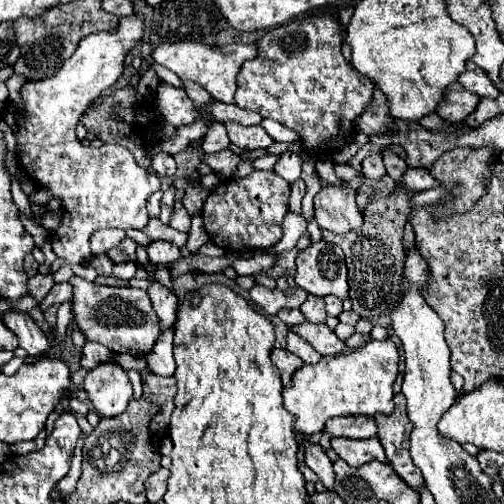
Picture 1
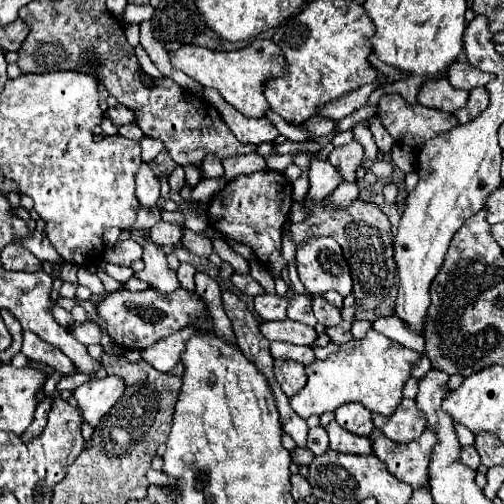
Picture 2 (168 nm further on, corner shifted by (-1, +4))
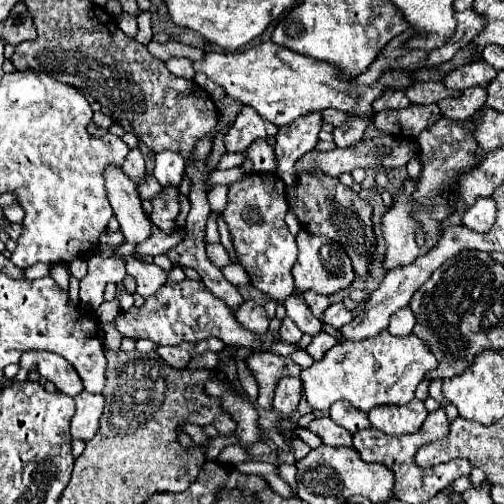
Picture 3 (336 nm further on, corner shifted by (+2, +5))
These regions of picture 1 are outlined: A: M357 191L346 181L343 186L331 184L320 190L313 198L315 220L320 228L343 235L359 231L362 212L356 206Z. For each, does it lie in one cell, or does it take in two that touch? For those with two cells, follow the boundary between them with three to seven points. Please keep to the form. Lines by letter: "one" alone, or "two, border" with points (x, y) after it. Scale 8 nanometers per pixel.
A: one

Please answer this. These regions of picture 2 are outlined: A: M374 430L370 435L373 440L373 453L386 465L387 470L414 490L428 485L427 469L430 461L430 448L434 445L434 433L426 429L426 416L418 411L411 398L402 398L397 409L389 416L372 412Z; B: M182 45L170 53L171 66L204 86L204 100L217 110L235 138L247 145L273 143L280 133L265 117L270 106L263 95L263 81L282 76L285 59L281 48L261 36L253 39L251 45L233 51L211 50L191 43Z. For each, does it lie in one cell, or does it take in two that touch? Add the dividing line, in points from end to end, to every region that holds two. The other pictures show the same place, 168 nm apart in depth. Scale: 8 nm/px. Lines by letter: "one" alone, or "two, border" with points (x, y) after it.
A: two, border (374, 429), (380, 431), (395, 443), (407, 443), (426, 430)
B: two, border (204, 88), (214, 89), (245, 116), (264, 116)

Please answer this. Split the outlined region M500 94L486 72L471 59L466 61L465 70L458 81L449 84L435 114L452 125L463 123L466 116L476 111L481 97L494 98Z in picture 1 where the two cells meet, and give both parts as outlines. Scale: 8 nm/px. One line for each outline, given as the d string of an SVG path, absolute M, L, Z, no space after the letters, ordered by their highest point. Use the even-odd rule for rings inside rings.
M471 60L466 61L464 72L458 77L461 86L468 92L478 95L478 97L494 98L498 97L501 93L496 89L495 83L488 78L484 70L476 66Z
M456 81L449 84L443 101L436 107L435 114L452 125L463 123L466 116L476 111L480 99L481 97L468 92Z

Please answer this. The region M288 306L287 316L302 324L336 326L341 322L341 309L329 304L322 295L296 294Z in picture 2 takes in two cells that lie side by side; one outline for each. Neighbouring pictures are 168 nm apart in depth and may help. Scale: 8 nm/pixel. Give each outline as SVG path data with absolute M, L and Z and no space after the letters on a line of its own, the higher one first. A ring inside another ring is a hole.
M309 293L296 294L294 297L292 304L288 306L287 316L293 321L302 322L302 324L308 324L308 326L315 326L317 319L313 314Z
M310 295L310 303L317 323L328 327L336 326L341 322L341 309L329 304L322 295Z

